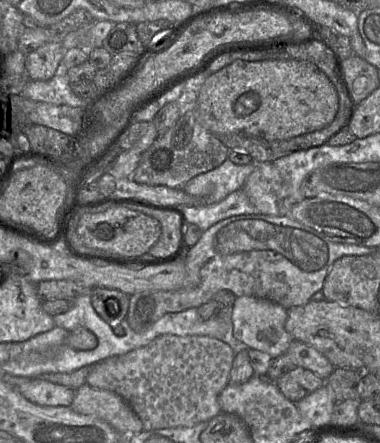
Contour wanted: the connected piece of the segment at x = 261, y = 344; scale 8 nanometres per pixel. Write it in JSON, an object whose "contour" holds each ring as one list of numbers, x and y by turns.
{"contour":[[253,296,237,297,232,307,233,336,241,346,276,358,286,353,294,340,285,329,287,317,288,310,274,301]]}

